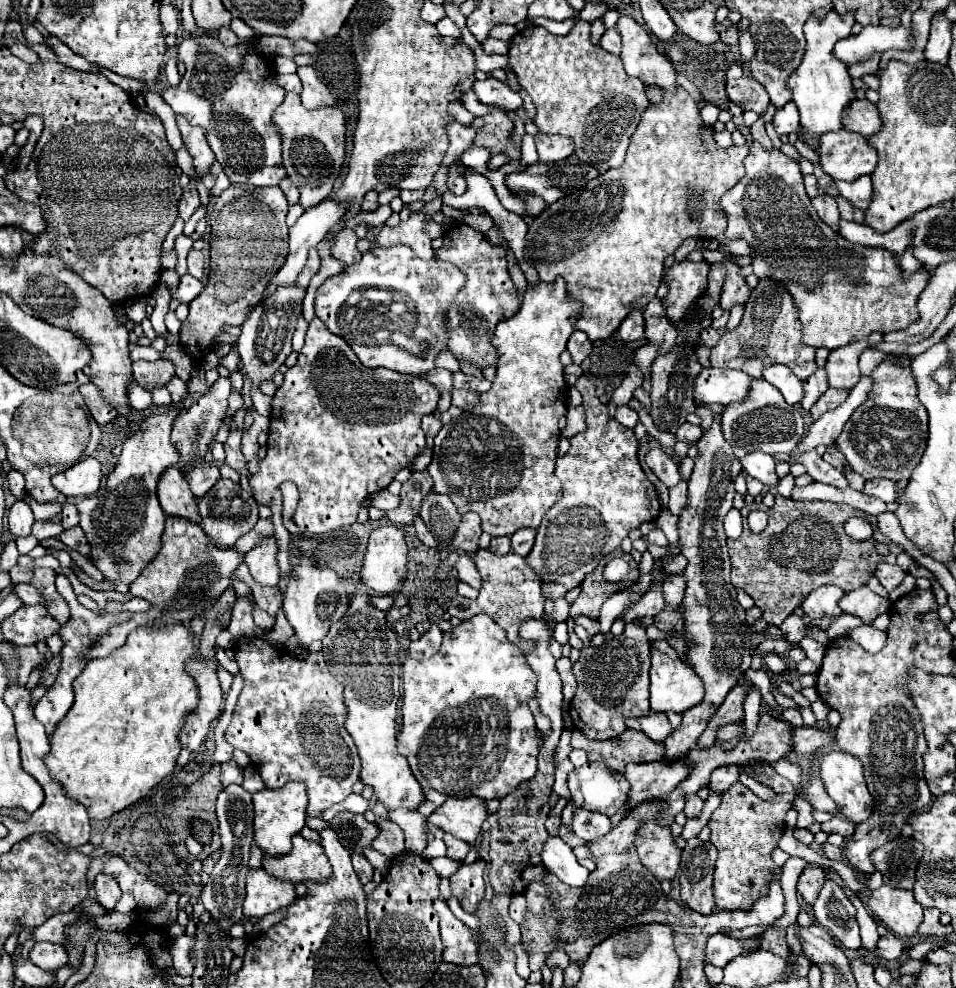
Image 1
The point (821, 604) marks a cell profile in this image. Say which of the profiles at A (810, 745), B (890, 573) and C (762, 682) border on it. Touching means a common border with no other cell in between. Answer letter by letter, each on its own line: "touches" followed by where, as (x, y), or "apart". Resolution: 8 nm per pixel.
A: apart
B: apart
C: apart

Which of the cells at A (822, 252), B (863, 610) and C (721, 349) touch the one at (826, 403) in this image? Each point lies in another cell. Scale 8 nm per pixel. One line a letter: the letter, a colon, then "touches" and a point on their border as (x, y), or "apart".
A: apart
B: apart
C: apart

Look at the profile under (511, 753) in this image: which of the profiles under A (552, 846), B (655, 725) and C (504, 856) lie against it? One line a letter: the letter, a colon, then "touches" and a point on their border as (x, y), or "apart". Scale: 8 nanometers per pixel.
A: apart
B: apart
C: touches (515, 789)

